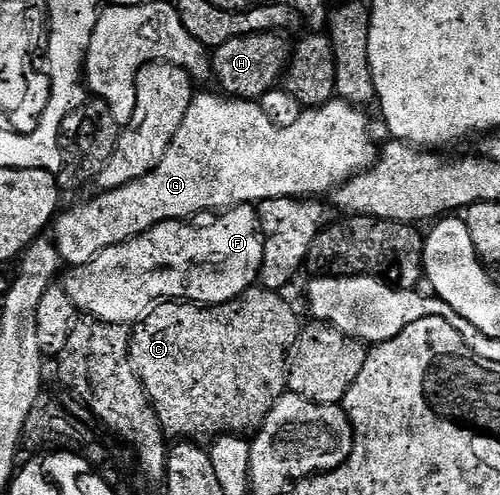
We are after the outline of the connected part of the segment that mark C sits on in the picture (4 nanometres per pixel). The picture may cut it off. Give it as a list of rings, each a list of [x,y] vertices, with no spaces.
[[[255,287],[238,300],[217,307],[172,300],[155,305],[133,326],[130,359],[167,438],[206,443],[215,437],[250,435],[261,429],[274,404],[287,392],[288,358],[300,332],[298,317],[282,296],[273,289]]]

